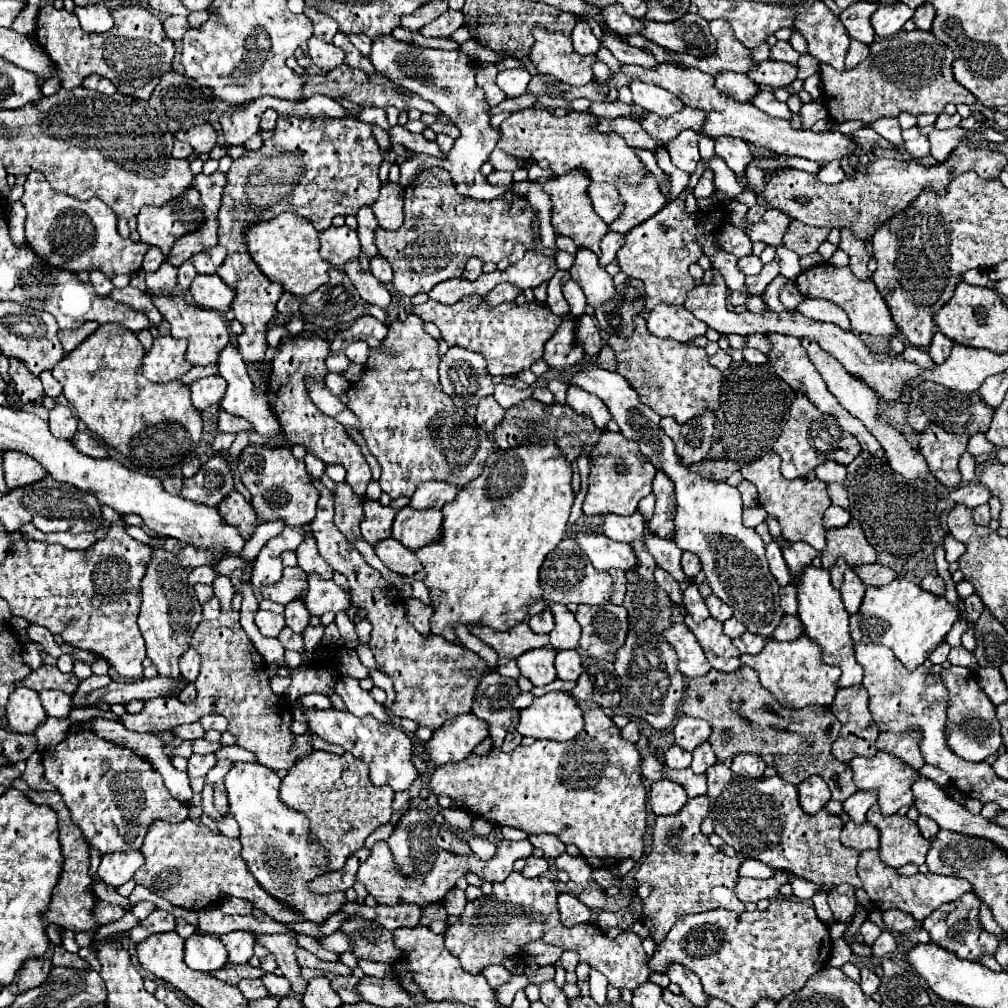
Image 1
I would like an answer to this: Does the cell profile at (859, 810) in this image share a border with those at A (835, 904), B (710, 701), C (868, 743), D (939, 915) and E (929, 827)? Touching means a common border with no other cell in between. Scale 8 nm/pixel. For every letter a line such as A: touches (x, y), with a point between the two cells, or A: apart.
A: apart
B: touches (849, 796)
C: apart
D: apart
E: apart

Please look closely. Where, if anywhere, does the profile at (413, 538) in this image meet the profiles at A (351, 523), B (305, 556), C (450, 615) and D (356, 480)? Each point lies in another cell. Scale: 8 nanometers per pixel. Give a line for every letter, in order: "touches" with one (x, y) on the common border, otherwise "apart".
A: apart
B: apart
C: touches (440, 526)
D: apart

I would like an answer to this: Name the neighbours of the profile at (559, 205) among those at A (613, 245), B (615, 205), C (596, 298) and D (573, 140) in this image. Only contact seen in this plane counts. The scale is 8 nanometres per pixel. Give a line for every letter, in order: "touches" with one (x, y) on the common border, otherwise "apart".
A: touches (599, 243)
B: touches (594, 206)
C: touches (589, 250)
D: touches (576, 169)

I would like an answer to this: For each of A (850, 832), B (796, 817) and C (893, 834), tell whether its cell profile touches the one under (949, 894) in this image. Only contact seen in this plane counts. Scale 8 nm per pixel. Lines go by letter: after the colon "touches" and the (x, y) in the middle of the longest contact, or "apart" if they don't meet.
A: touches (868, 849)
B: touches (856, 872)
C: touches (884, 862)

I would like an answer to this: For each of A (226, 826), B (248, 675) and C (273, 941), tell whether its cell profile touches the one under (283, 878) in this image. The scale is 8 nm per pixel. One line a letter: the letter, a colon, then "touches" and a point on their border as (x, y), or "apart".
A: touches (237, 824)
B: touches (266, 766)
C: apart

